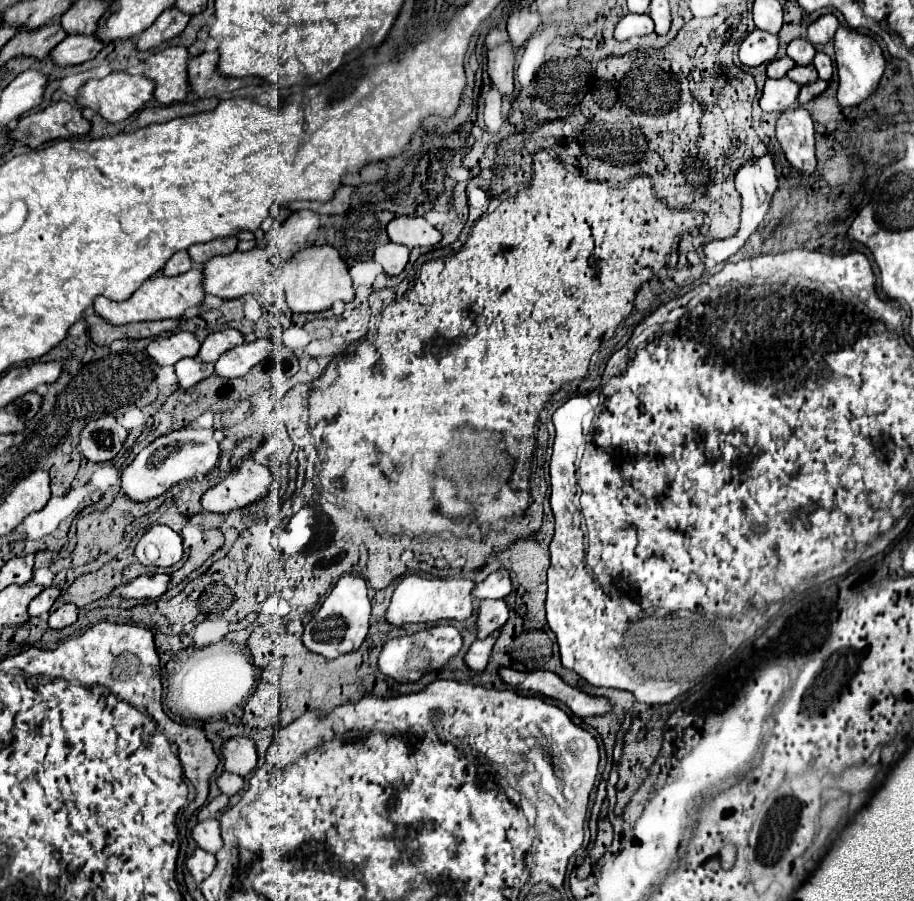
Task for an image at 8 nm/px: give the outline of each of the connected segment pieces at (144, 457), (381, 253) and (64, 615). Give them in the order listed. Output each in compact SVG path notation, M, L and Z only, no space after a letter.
M183 428L171 434L165 434L163 438L157 438L153 444L141 450L137 458L123 470L123 476L121 476L123 494L135 502L147 502L161 496L171 486L183 480L193 480L203 474L209 474L219 460L219 446L217 446L217 440L213 438L213 432L215 432L213 428L211 430Z
M385 244L375 250L373 260L381 264L387 274L401 274L409 260L409 248L403 248L399 244Z
M63 604L55 612L51 612L49 626L55 628L55 630L59 630L59 628L75 624L75 620L77 620L77 606L75 604Z

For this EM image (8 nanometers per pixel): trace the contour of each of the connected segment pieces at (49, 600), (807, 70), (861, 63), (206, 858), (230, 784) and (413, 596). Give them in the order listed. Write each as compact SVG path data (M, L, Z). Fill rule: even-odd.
M45 588L39 596L35 596L29 604L29 616L41 616L43 612L49 612L59 590L57 588Z
M809 64L809 66L795 66L793 70L789 70L789 72L787 72L787 78L791 78L793 82L797 82L797 84L805 86L807 82L815 82L819 76L817 76L815 68Z
M841 26L835 34L835 62L837 62L837 76L839 76L839 88L837 88L837 100L843 108L853 108L865 102L877 88L879 80L885 70L885 58L881 54L879 44L865 34L859 34L853 28ZM871 44L871 52L865 52L863 46Z
M197 848L193 852L193 856L187 860L187 868L189 868L189 872L193 874L193 878L197 882L203 882L215 870L215 866L217 866L215 856L205 852L205 850L201 850L201 848Z
M223 772L223 774L217 778L217 784L219 784L219 788L221 788L223 794L233 796L233 794L241 792L241 788L243 788L245 782L243 782L243 778L237 776L237 774L227 774L227 772Z
M403 578L391 598L387 620L393 626L403 626L405 622L437 622L437 620L465 620L473 614L473 588L477 582L467 578Z

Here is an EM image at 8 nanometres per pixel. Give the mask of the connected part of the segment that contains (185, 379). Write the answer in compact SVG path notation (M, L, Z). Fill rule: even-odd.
M183 358L175 364L175 372L179 378L179 388L191 388L197 382L205 380L207 376L213 374L213 364L211 362L201 362L197 358Z

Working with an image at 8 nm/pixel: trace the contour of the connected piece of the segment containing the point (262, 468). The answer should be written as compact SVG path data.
M253 452L243 458L241 466L229 476L211 486L203 498L201 506L205 512L229 512L235 508L245 508L257 498L265 496L273 484L275 476L267 464L253 460Z

